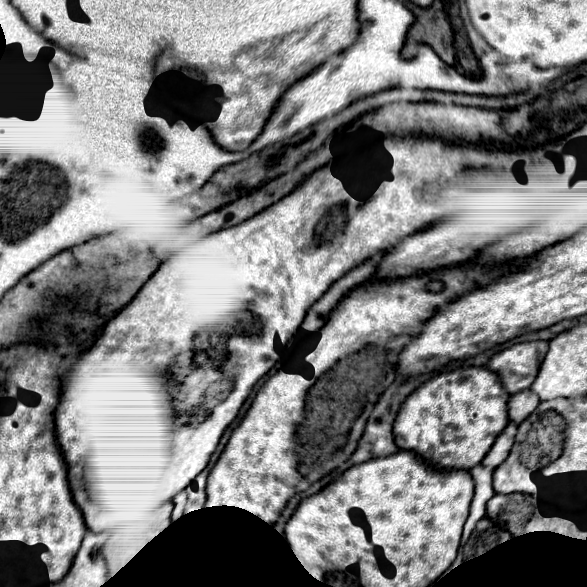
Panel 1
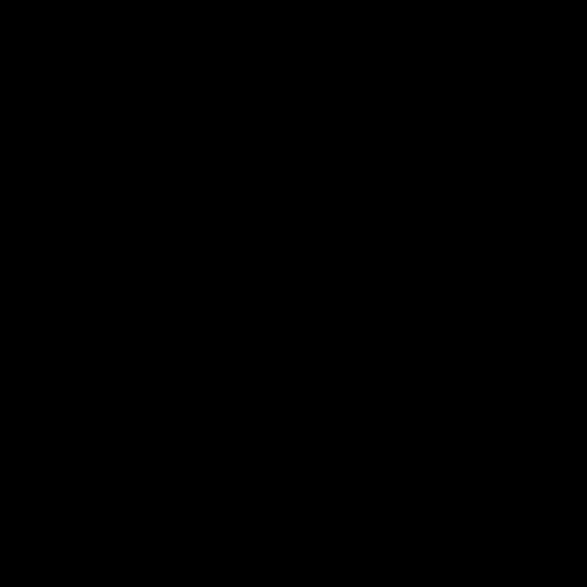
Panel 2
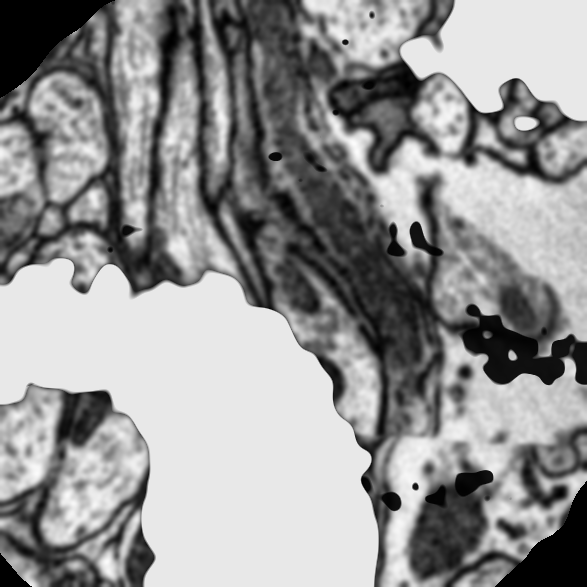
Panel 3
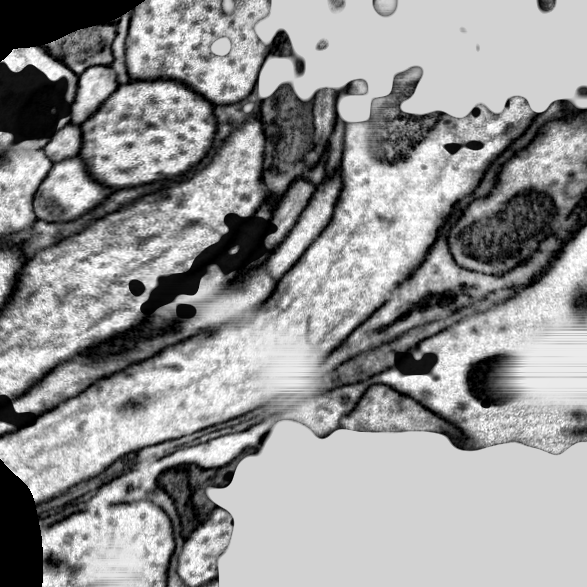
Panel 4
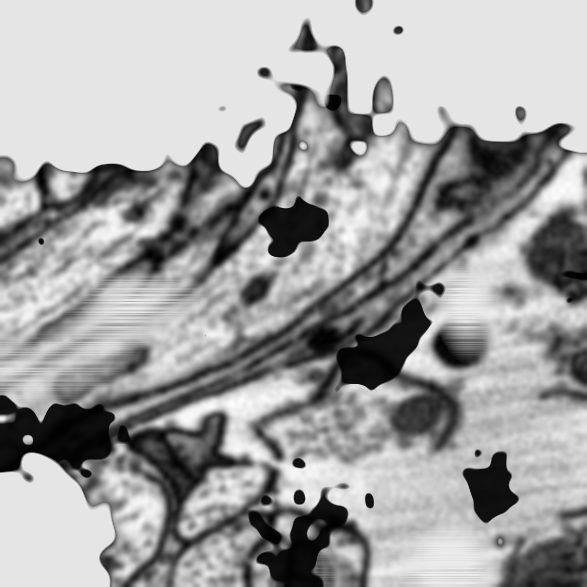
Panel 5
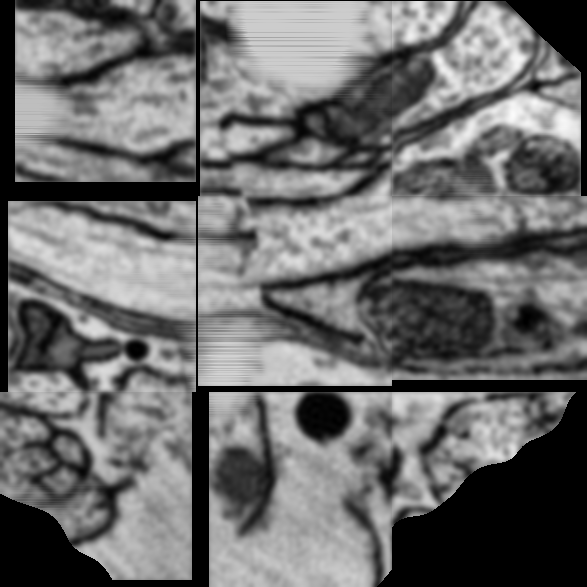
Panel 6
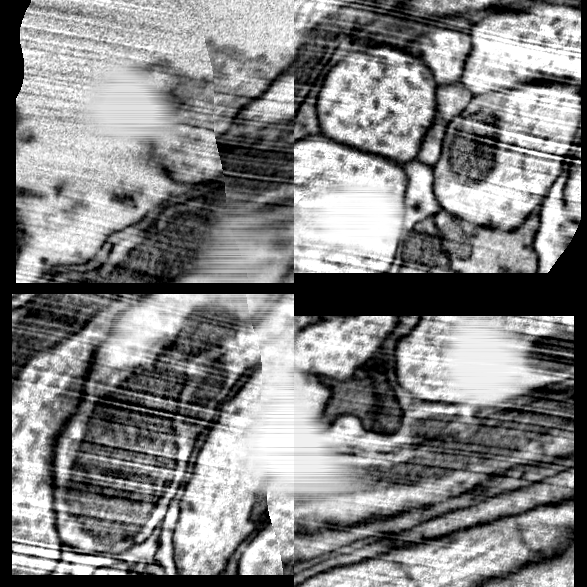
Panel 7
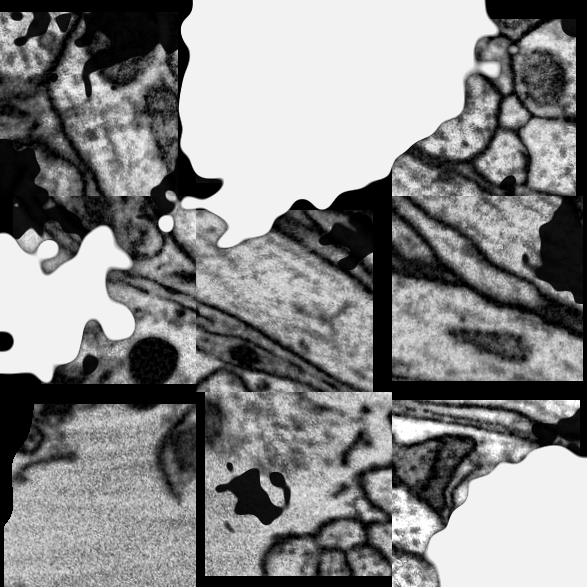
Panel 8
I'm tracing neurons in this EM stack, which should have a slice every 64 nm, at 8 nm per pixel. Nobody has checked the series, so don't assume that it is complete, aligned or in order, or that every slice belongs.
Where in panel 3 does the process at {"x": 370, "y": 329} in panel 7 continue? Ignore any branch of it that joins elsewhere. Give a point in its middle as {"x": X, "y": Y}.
{"x": 443, "y": 112}

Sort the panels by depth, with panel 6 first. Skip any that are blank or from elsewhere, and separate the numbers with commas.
6, 4, 8, 5, 1, 3, 7

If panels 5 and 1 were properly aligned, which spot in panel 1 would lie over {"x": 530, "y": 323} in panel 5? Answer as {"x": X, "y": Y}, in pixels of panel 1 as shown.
{"x": 88, "y": 136}

